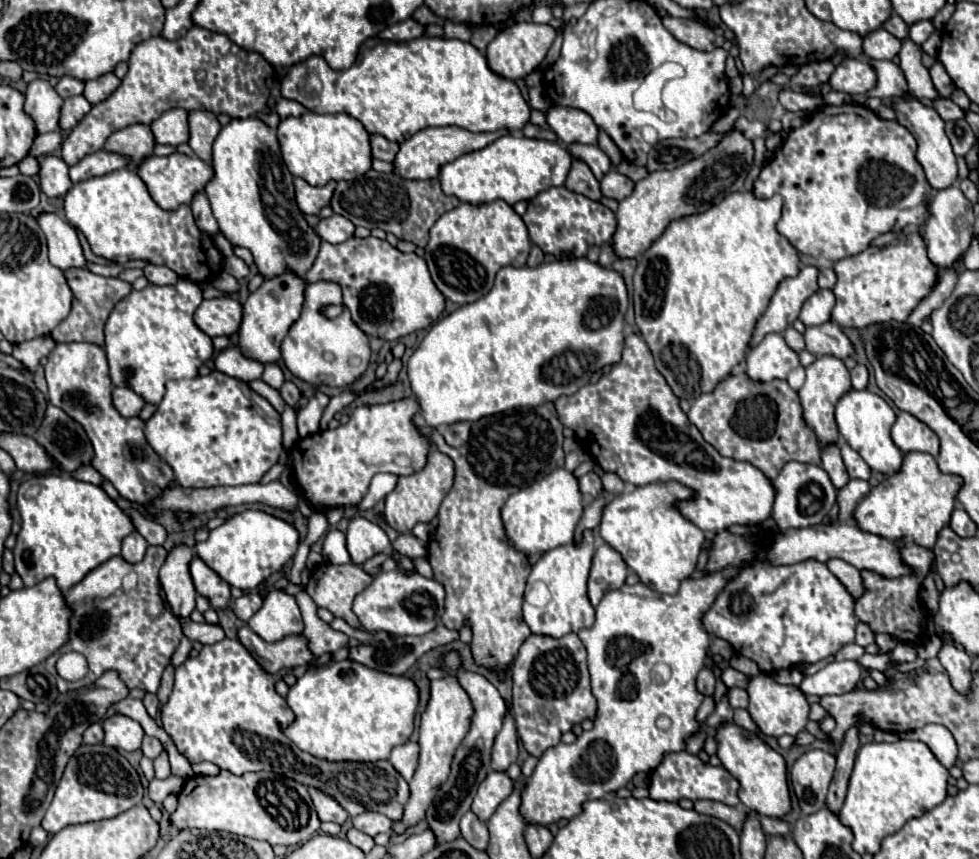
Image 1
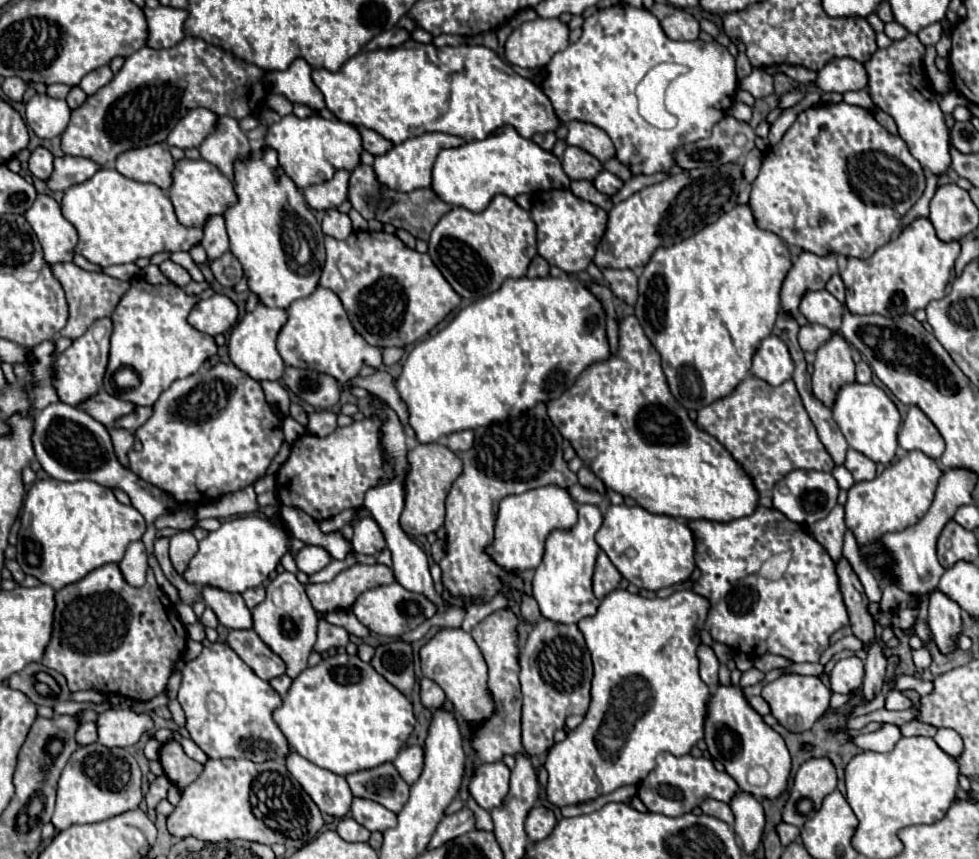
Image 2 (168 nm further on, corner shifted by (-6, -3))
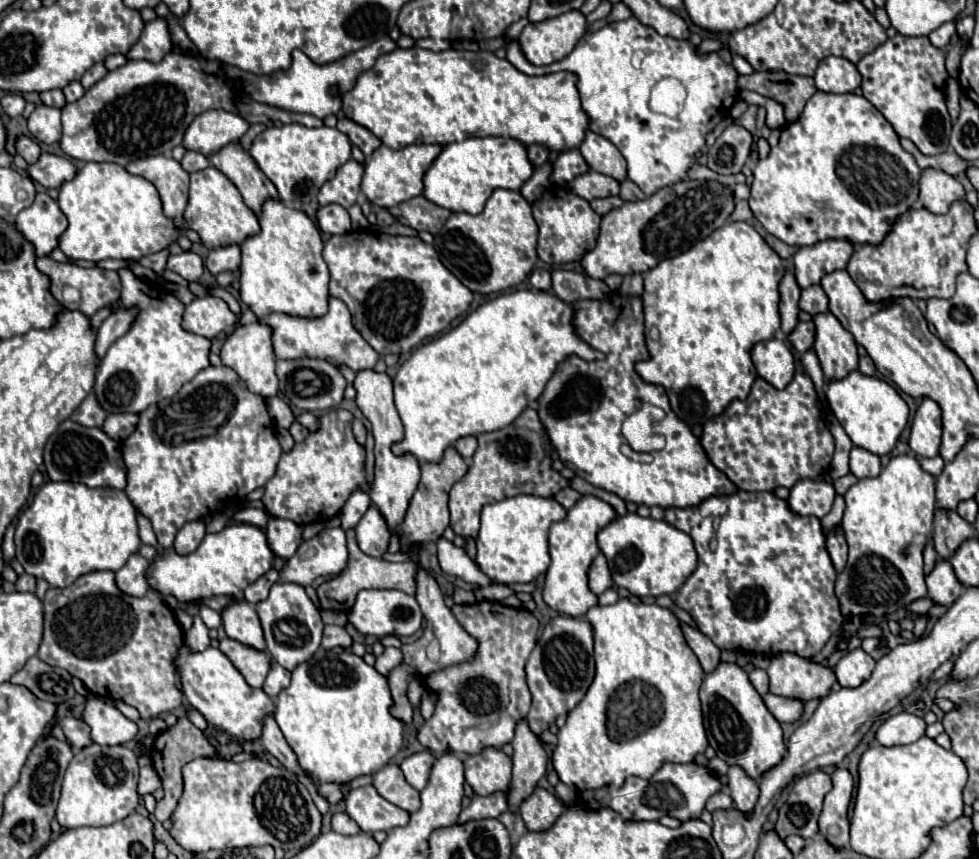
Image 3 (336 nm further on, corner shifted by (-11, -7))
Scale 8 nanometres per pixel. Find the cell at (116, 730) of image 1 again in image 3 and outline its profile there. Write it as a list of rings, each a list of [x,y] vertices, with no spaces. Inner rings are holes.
[[[90,696],[86,698],[84,722],[92,728],[92,740],[102,746],[118,746],[136,738],[138,726],[128,720],[118,708],[104,700]]]

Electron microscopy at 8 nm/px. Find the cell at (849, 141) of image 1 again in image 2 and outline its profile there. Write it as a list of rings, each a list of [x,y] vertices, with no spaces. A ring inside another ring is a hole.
[[[839,102],[803,110],[783,138],[769,146],[759,176],[751,186],[749,208],[761,230],[769,230],[785,244],[813,254],[835,252],[865,260],[899,230],[899,220],[925,190],[925,176],[901,136],[889,134],[869,110]]]

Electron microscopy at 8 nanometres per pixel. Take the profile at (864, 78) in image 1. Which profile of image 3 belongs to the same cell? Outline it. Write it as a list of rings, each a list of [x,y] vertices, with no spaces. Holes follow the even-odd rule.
[[[828,56],[820,62],[814,74],[814,82],[816,82],[816,88],[826,94],[848,94],[860,88],[862,76],[858,68],[846,58]]]

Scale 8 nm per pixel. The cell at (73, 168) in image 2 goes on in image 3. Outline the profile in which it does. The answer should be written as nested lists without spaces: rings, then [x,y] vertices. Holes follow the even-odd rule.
[[[44,152],[36,164],[28,168],[32,180],[40,182],[44,188],[60,188],[64,182],[76,176],[78,166],[70,162],[66,156],[56,156]]]

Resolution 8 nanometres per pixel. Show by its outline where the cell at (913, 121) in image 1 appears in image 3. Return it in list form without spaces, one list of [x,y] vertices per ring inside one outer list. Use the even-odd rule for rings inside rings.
[[[896,34],[872,54],[864,56],[856,66],[862,74],[862,96],[882,112],[898,136],[912,140],[926,156],[936,156],[950,148],[948,138],[952,124],[944,104],[944,80],[948,76],[944,52],[936,50],[928,36],[908,38]]]

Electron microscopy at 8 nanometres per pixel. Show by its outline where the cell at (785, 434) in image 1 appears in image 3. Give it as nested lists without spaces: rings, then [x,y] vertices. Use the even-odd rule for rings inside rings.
[[[800,370],[784,390],[770,388],[766,380],[756,378],[746,400],[734,400],[722,414],[710,418],[704,424],[704,434],[700,442],[710,462],[718,470],[722,470],[740,490],[746,492],[770,492],[778,486],[792,488],[802,478],[818,478],[828,472],[834,454],[834,438],[826,428],[820,408],[816,406],[814,384],[810,376]]]

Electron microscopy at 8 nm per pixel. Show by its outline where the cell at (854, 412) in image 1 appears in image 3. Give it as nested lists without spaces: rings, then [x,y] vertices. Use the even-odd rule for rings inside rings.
[[[858,370],[842,380],[830,382],[826,398],[854,446],[860,446],[876,456],[886,456],[892,452],[908,422],[906,402],[900,398],[900,394],[888,382],[874,376],[862,376]]]

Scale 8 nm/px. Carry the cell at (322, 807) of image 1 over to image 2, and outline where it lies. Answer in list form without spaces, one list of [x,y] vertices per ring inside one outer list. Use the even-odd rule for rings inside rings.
[[[289,750],[285,766],[303,786],[303,790],[311,796],[311,800],[319,806],[321,812],[335,818],[347,816],[347,812],[351,810],[353,794],[343,776],[315,766],[313,762],[299,756],[295,750]]]

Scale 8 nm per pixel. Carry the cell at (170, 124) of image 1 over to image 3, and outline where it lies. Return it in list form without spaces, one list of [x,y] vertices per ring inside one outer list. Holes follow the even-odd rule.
[[[208,110],[196,116],[194,122],[188,126],[182,146],[186,150],[210,156],[228,142],[240,140],[246,130],[248,122],[242,116],[226,110]]]

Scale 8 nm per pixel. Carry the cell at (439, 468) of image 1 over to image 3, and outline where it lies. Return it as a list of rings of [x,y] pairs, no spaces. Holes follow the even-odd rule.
[[[448,446],[448,448],[444,450],[444,458],[442,458],[440,462],[424,462],[424,464],[420,464],[420,470],[422,470],[422,478],[420,478],[418,490],[414,492],[414,496],[412,496],[412,500],[410,500],[408,512],[406,512],[404,522],[402,522],[402,532],[404,532],[404,536],[408,536],[408,540],[414,542],[414,544],[442,538],[444,530],[446,530],[448,524],[450,524],[448,492],[450,492],[450,488],[466,474],[468,466],[466,466],[464,458],[456,452],[456,448]]]

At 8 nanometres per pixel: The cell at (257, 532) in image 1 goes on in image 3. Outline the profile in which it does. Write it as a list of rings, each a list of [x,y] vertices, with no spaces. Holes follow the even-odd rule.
[[[232,524],[218,534],[206,534],[198,550],[188,556],[178,556],[174,550],[160,552],[150,566],[148,582],[160,594],[172,594],[178,602],[210,598],[210,596],[242,596],[242,590],[262,578],[274,562],[274,552],[268,546],[266,534],[252,524]]]

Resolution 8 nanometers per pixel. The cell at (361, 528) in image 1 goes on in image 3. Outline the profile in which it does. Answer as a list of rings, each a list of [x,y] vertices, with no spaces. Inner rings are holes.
[[[370,506],[368,512],[362,516],[362,520],[358,522],[356,538],[358,538],[360,550],[368,556],[380,558],[388,550],[390,532],[382,514],[374,506]]]

